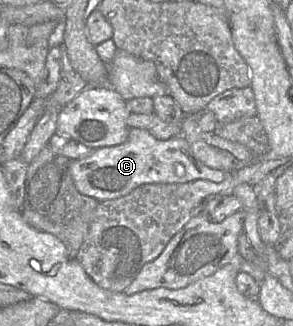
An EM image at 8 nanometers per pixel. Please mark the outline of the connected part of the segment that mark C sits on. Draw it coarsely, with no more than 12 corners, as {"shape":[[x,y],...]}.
{"shape":[[130,128],[120,145],[71,160],[76,189],[99,202],[144,184],[220,183],[182,135]]}

